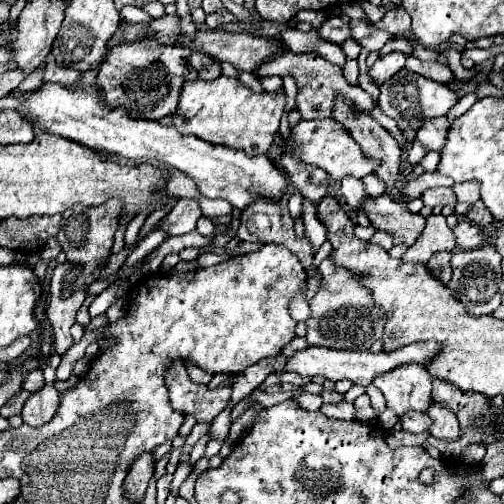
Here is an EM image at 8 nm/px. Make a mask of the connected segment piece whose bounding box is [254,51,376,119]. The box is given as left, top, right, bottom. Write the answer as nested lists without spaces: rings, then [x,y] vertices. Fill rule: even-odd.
[[[280,53],[274,59],[266,61],[260,69],[256,69],[254,73],[256,77],[264,77],[264,75],[292,75],[296,85],[298,85],[298,97],[296,97],[296,105],[298,111],[302,115],[302,119],[330,119],[332,111],[334,111],[334,101],[336,97],[346,97],[352,101],[352,109],[356,115],[360,113],[372,113],[372,109],[376,107],[376,101],[360,87],[360,85],[352,85],[344,79],[342,69],[338,65],[332,65],[330,61],[326,61],[324,57],[320,57],[318,53]]]

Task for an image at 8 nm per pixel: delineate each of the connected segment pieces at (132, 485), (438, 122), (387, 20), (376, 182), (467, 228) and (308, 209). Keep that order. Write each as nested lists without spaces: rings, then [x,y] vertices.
[[[152,453],[140,455],[140,457],[132,463],[132,467],[130,467],[130,471],[128,471],[126,479],[124,479],[124,485],[122,485],[122,487],[124,487],[124,495],[126,495],[130,501],[134,501],[134,503],[142,503],[152,473],[154,473]]]
[[[448,117],[426,119],[422,121],[422,127],[418,129],[416,139],[422,143],[426,151],[442,151],[448,141],[448,131],[450,131]]]
[[[394,7],[394,9],[388,9],[386,17],[375,23],[374,27],[385,30],[395,37],[402,37],[410,29],[410,17],[402,7]]]
[[[372,173],[366,175],[362,179],[362,183],[364,183],[364,191],[370,195],[382,195],[384,193],[384,183],[380,183],[380,179],[376,179]]]
[[[460,221],[454,227],[454,235],[456,235],[456,243],[460,249],[470,251],[470,249],[480,249],[486,243],[486,237],[482,233],[482,229],[474,223],[468,221]]]
[[[310,199],[302,201],[302,223],[304,223],[304,237],[312,243],[312,249],[318,251],[320,245],[326,241],[326,229],[316,217],[316,205]]]

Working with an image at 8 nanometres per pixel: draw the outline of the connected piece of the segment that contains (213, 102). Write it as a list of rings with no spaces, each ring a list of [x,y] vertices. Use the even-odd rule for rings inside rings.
[[[220,75],[212,81],[194,79],[184,83],[180,103],[178,103],[178,115],[174,117],[174,127],[180,133],[196,135],[208,143],[214,145],[228,145],[232,149],[244,151],[246,155],[264,155],[280,127],[280,119],[286,107],[286,93],[254,93],[248,89],[240,79]]]

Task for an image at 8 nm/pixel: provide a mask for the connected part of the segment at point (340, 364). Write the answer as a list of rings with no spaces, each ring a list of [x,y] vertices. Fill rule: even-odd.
[[[420,341],[420,343],[410,343],[402,349],[396,349],[396,351],[390,351],[390,353],[370,353],[370,351],[334,351],[334,349],[324,349],[324,347],[306,347],[298,353],[294,353],[286,365],[284,365],[284,371],[294,371],[298,375],[322,375],[326,379],[332,379],[332,381],[340,381],[340,379],[348,379],[352,381],[354,385],[370,385],[372,377],[380,375],[380,373],[386,373],[402,363],[426,363],[432,355],[436,355],[438,347],[436,347],[436,341]]]

